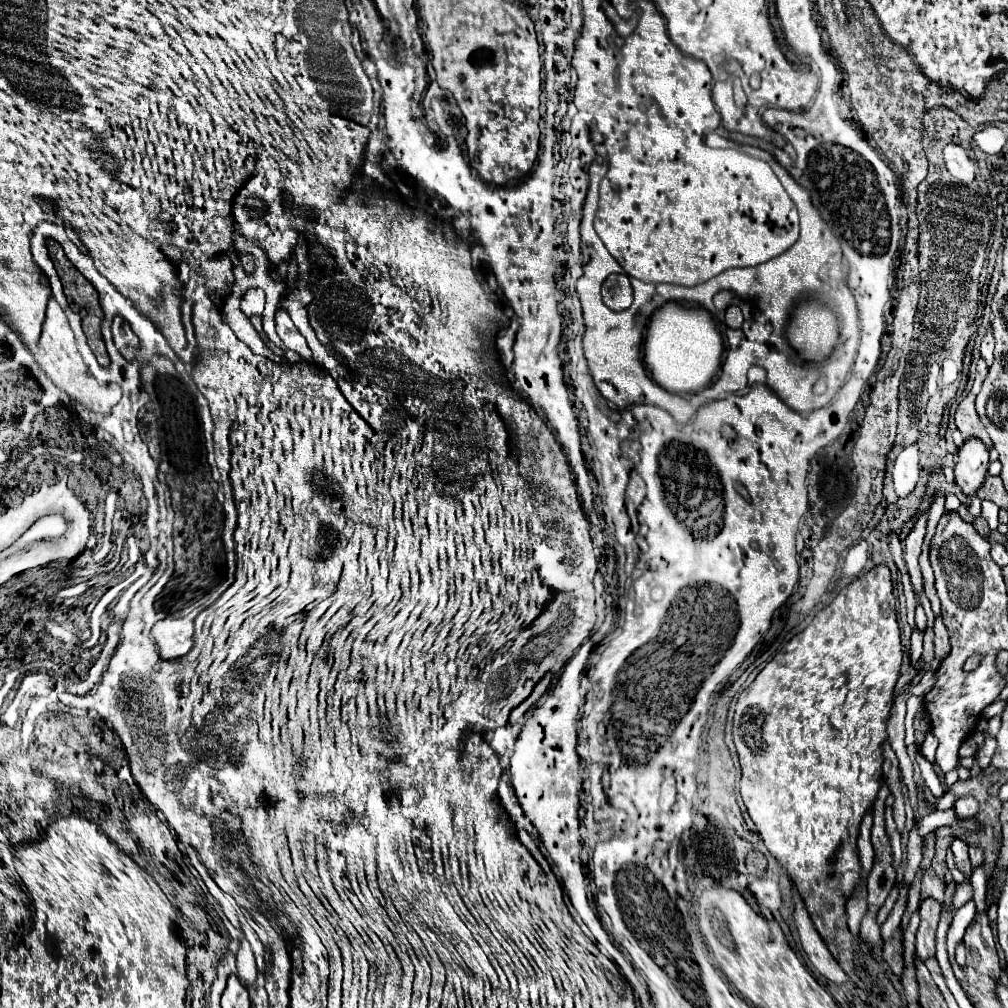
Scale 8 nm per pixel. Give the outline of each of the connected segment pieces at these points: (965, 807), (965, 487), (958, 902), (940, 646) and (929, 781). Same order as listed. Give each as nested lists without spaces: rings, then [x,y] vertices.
[[[964,795],[956,801],[954,805],[956,813],[960,819],[966,819],[966,817],[974,817],[978,813],[978,801],[972,797],[972,795]]]
[[[968,439],[960,447],[954,473],[956,485],[962,489],[962,493],[976,495],[988,475],[988,449],[982,445],[982,441]]]
[[[960,883],[960,885],[956,887],[956,893],[954,893],[954,911],[956,911],[958,907],[962,907],[964,901],[968,901],[968,899],[972,899],[972,897],[974,897],[972,885],[970,885],[970,883]]]
[[[938,617],[934,621],[934,633],[936,633],[936,641],[934,641],[936,659],[944,659],[950,653],[950,639],[948,639],[948,631],[946,631],[946,627],[942,623],[942,617]]]
[[[916,753],[916,761],[918,761],[918,765],[920,765],[922,779],[924,779],[926,787],[930,789],[930,793],[932,793],[936,799],[940,799],[940,797],[944,795],[944,785],[942,785],[942,781],[940,781],[940,777],[936,775],[934,767],[926,761],[926,757],[924,757],[922,753]]]

